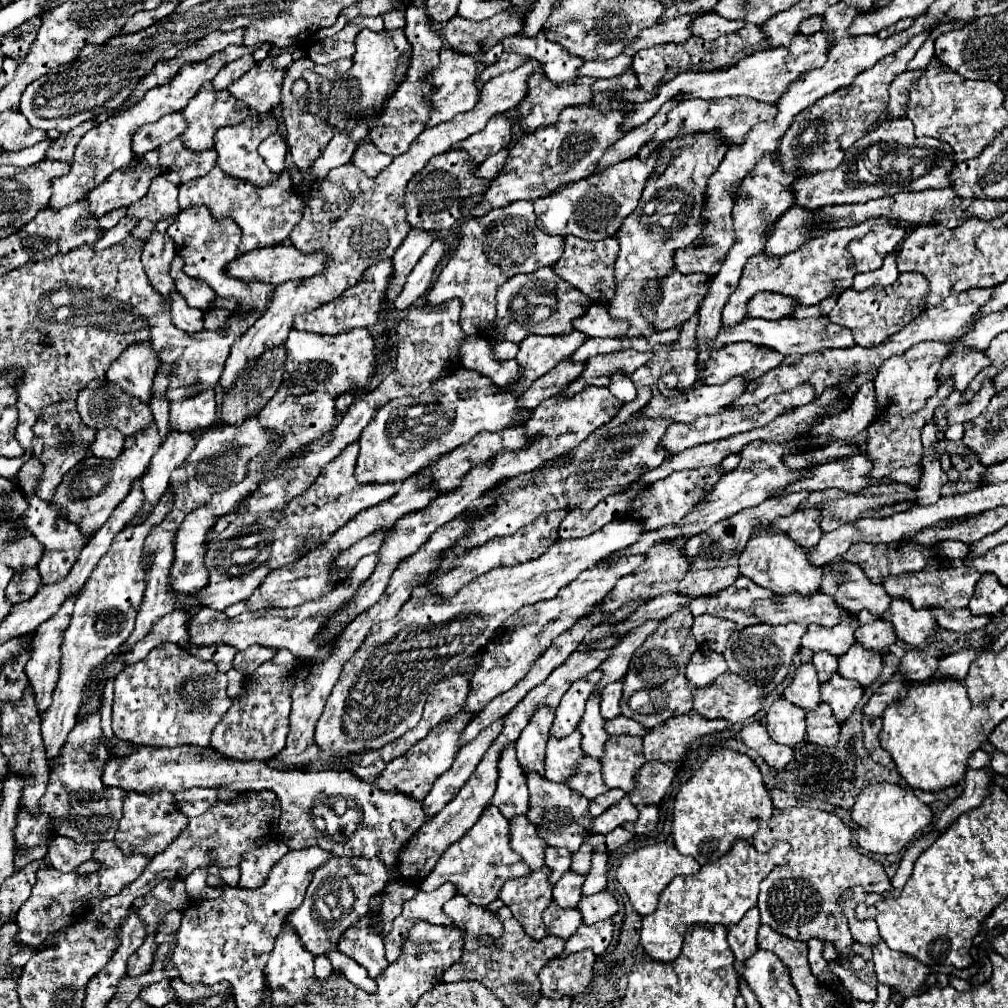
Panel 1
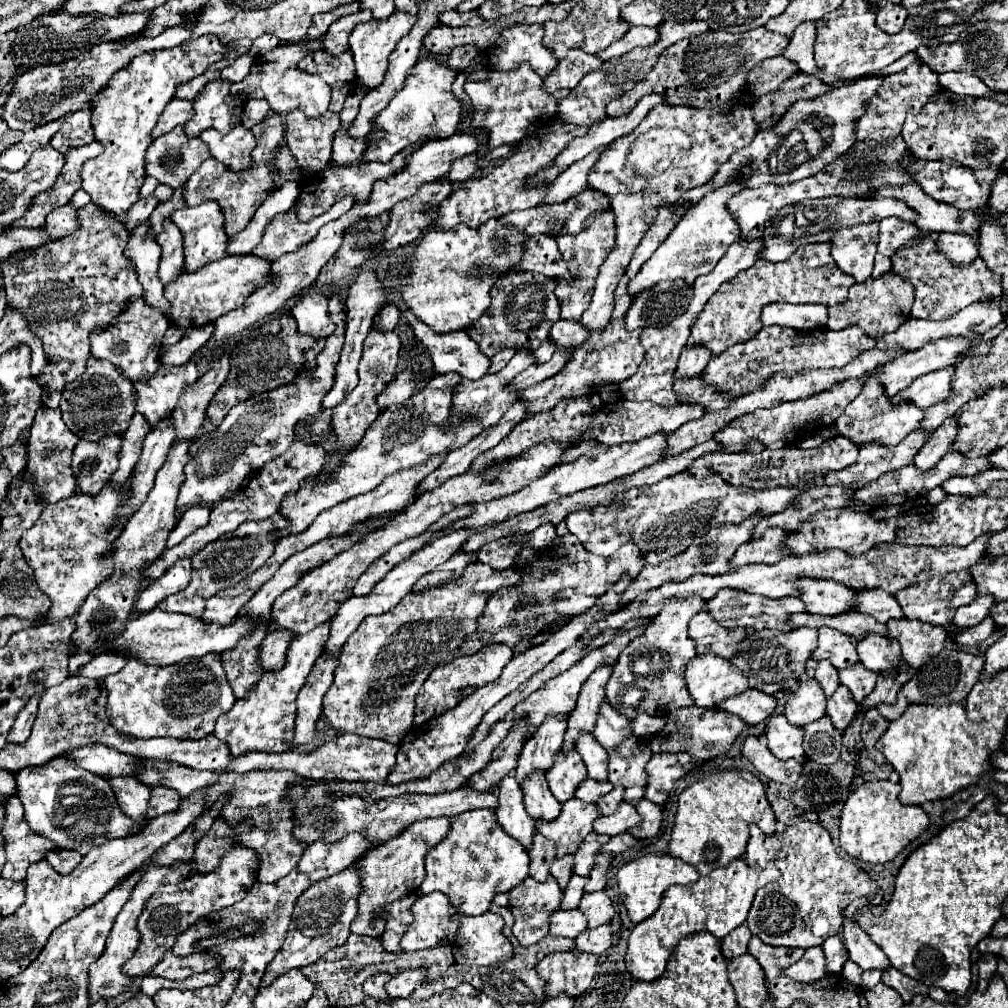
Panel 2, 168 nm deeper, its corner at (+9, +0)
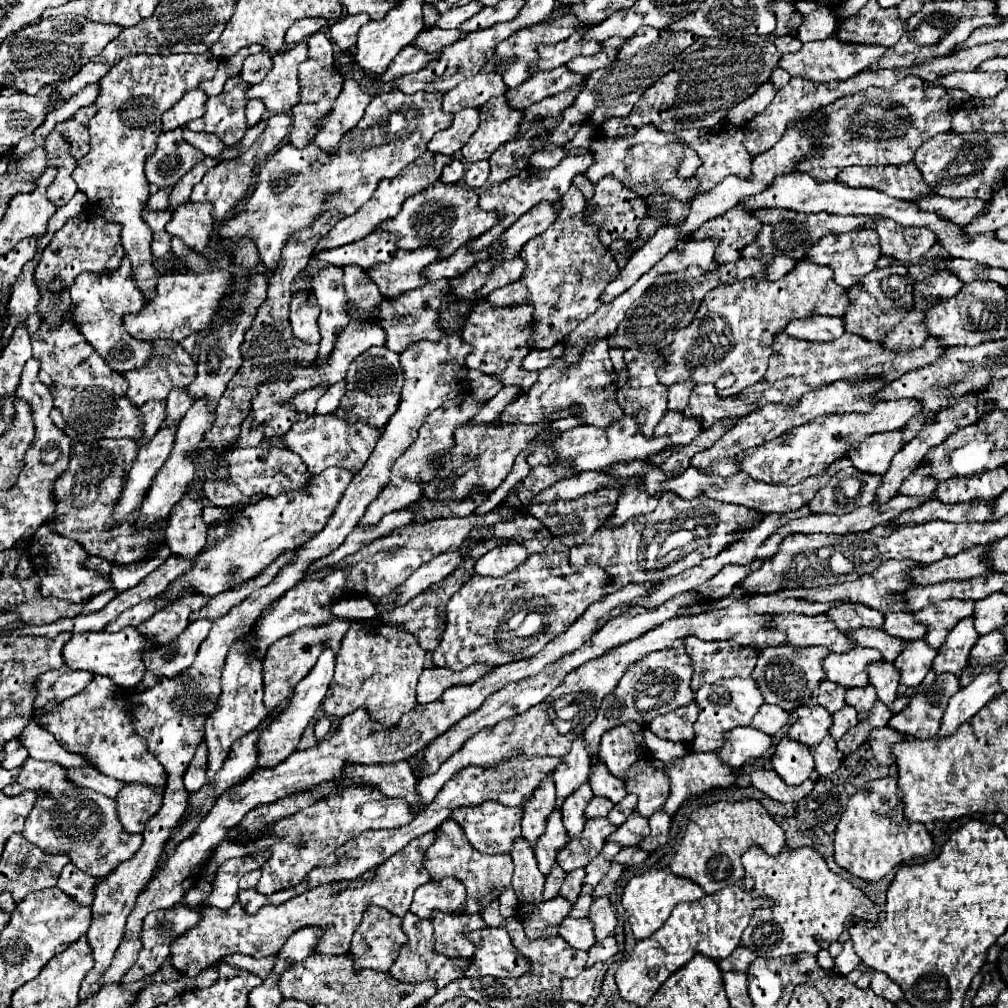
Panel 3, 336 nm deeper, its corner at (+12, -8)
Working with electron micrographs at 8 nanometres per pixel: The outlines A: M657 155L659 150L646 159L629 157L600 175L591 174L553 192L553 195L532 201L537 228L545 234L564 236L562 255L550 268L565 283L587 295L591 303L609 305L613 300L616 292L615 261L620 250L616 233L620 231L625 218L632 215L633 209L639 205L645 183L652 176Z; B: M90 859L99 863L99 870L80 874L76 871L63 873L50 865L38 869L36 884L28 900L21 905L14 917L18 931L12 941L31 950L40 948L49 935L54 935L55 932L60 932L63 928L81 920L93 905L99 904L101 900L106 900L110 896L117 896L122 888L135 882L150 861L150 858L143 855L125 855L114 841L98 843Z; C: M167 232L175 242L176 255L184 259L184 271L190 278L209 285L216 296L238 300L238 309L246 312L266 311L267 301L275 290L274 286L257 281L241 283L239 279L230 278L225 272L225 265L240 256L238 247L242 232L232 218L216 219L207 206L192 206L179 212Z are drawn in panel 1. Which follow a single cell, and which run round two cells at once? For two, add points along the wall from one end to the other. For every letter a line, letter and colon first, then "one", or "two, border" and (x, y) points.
A: two, border (564, 237), (567, 234), (576, 235), (588, 240), (603, 239), (609, 236), (615, 237)
B: one
C: one

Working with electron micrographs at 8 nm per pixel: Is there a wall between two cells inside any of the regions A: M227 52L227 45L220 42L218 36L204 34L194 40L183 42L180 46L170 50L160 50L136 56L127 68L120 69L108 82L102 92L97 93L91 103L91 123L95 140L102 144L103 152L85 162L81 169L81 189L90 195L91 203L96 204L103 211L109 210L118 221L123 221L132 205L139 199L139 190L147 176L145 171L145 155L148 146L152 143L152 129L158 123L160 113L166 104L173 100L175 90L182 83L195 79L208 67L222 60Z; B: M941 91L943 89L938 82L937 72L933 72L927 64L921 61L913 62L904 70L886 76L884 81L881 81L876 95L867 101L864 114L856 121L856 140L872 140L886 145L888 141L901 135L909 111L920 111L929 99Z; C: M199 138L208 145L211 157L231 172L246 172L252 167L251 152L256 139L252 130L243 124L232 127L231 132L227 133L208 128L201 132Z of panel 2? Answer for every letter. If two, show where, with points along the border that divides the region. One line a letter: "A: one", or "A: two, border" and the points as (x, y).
A: one
B: one
C: one

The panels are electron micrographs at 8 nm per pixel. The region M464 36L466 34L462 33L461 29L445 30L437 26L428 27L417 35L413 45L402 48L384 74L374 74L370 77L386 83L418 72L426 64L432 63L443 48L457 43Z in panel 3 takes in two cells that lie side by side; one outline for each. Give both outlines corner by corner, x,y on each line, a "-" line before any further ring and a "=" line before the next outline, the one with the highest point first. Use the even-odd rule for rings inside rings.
428,27
421,31
413,42
413,46
425,52
440,52
443,48
449,47
466,36
461,29
445,30
435,27
=
410,45
402,48
401,52
397,54
397,57
392,60
391,65
387,67
384,74
372,75
379,82
391,82
406,76
411,73
418,72
421,68
425,67
426,64
432,63
432,60
439,56
440,52
425,52
416,46

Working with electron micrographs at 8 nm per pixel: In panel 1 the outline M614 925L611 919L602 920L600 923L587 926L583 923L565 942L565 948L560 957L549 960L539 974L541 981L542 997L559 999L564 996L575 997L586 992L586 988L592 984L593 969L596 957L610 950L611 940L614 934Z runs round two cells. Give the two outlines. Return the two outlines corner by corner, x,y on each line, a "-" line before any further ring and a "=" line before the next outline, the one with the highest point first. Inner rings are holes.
611,919
587,926
583,923
565,942
565,948
560,957
567,957
581,950
589,949
596,957
610,950
614,934
614,925
=
589,949
581,950
567,957
557,957
549,960
539,974
541,981
542,997
559,999
564,996
575,997
586,992
586,988
592,984
593,969
596,963
596,955

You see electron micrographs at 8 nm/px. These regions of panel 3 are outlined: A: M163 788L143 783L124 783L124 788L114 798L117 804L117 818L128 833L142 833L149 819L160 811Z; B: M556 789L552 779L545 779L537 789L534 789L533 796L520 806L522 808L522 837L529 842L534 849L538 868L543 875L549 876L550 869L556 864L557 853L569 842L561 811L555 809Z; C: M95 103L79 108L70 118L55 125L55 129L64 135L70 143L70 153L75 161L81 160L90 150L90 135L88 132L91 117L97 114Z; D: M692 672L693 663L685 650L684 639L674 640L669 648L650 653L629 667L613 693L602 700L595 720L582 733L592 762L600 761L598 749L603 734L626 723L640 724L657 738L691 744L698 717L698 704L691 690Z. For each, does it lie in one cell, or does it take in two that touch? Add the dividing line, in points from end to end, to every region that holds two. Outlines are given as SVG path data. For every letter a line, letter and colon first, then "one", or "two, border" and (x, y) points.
A: one
B: two, border (554, 808), (548, 815), (544, 831), (536, 840), (534, 848)
C: one
D: two, border (694, 699), (667, 713), (657, 715), (644, 727)

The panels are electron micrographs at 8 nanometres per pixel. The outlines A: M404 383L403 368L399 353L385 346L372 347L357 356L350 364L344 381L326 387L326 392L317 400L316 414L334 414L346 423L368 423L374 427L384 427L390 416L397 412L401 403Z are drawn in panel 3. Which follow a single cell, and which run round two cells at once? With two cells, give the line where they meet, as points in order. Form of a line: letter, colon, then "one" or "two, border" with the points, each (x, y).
A: two, border (344, 380), (345, 389), (335, 412)

